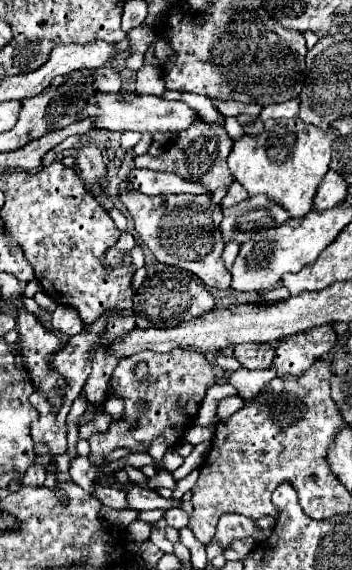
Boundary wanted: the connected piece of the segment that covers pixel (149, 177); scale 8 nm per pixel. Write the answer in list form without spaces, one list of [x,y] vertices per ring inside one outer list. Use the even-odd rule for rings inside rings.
[[[132,168],[128,174],[132,186],[144,194],[206,194],[200,184],[182,180],[170,172],[154,172],[148,168]]]

